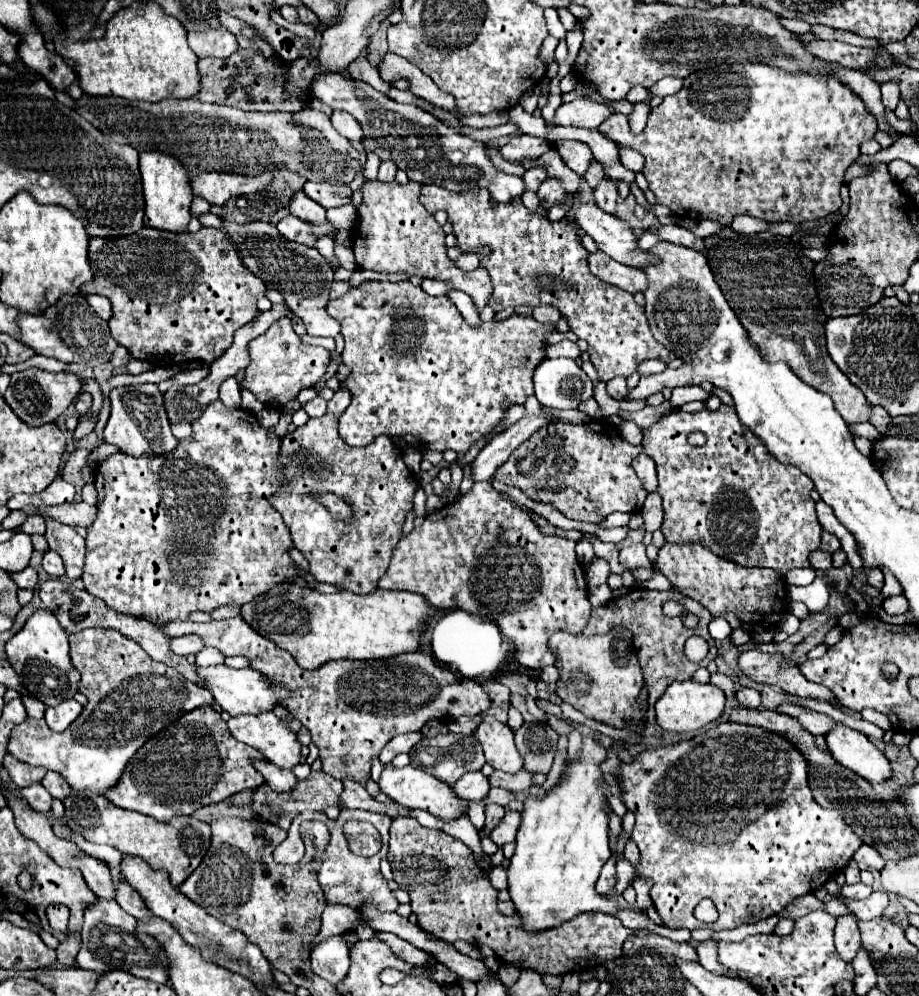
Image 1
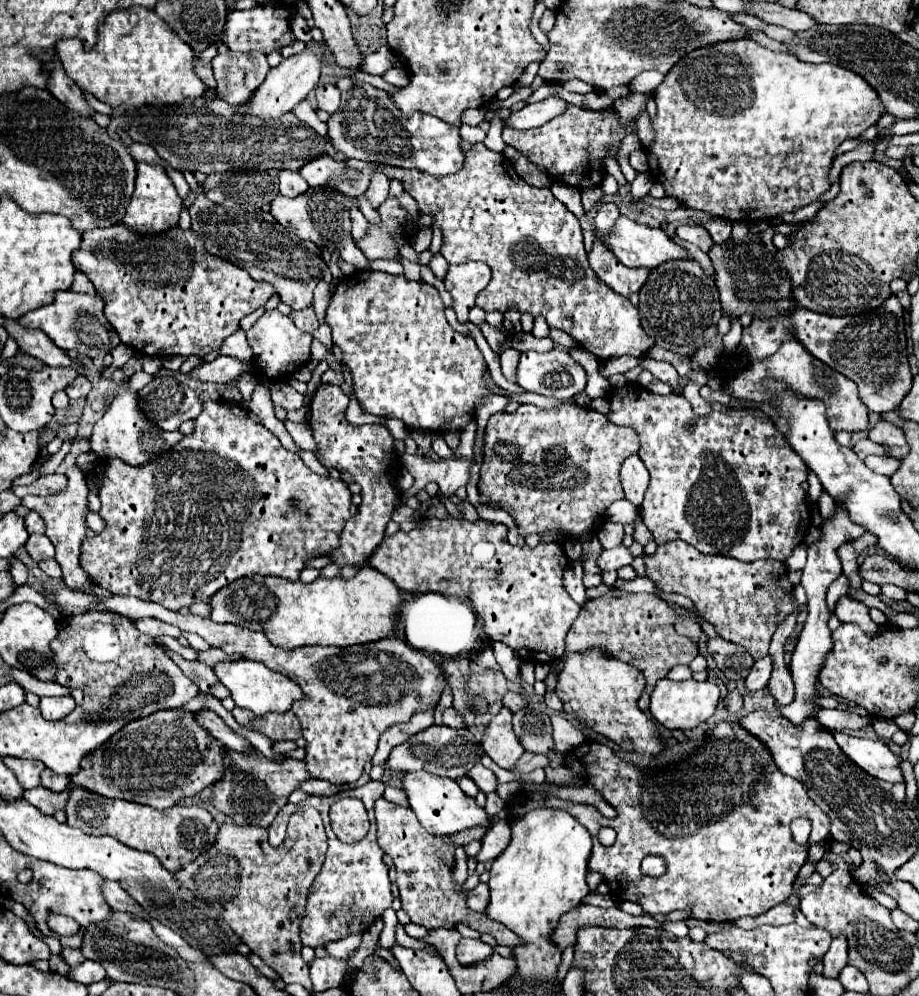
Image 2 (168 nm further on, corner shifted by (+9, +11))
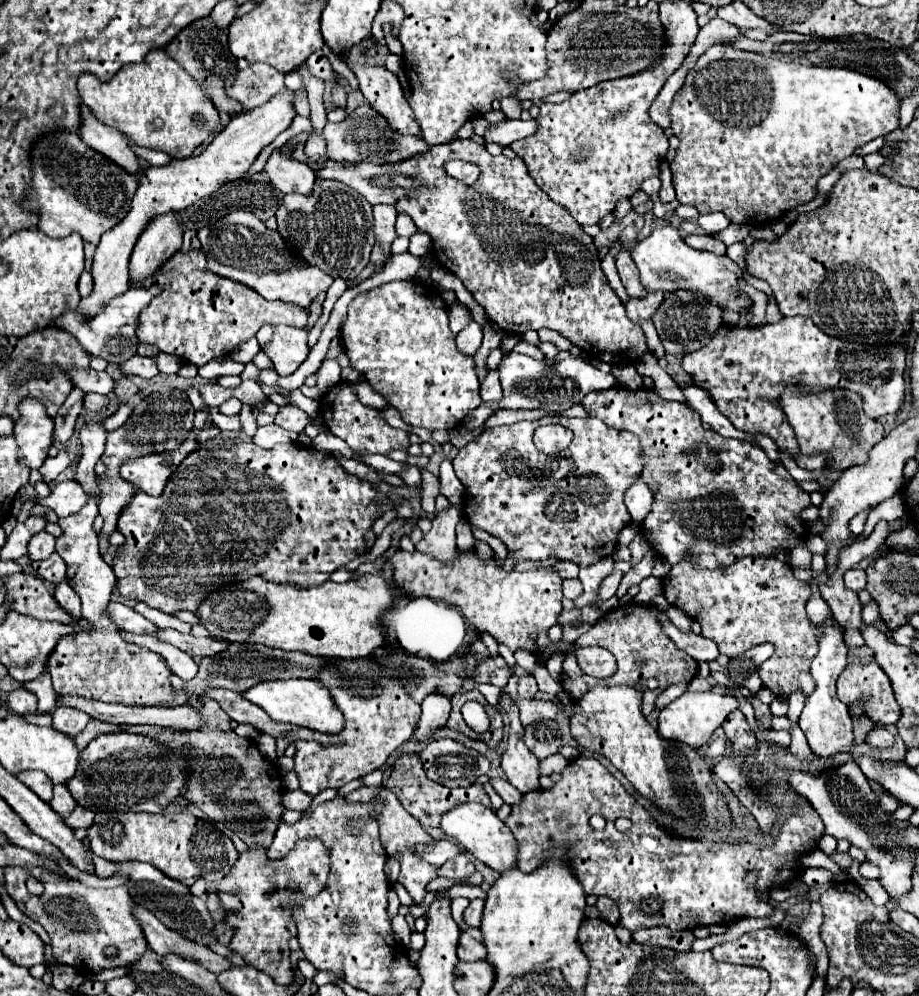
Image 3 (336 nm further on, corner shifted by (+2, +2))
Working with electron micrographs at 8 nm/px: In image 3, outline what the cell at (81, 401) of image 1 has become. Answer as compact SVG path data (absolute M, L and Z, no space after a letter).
M84 394L84 410L100 412L102 408L108 406L108 398L102 394Z

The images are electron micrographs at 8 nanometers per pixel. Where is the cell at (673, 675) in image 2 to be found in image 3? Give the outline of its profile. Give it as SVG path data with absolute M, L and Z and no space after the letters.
M678 682L678 684L672 684L670 688L666 688L660 696L658 696L658 700L656 700L656 708L664 708L664 706L668 706L668 702L672 702L672 700L676 700L678 696L682 696L684 692L686 692L686 688L688 688L688 682Z

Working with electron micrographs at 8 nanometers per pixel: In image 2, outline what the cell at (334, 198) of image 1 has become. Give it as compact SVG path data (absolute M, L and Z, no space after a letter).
M461 141L465 153L465 167L455 175L433 177L419 169L401 169L381 163L369 161L337 161L331 155L321 155L309 163L305 163L299 173L311 187L335 187L343 195L361 195L369 189L371 175L375 171L385 173L389 179L399 179L405 185L405 191L417 201L419 211L433 217L433 223L441 227L443 245L441 255L451 265L467 263L467 261L483 261L491 267L493 277L489 285L479 291L475 305L481 307L485 313L489 311L509 311L515 307L519 313L531 313L533 317L543 315L549 327L561 329L569 333L585 351L593 353L599 359L611 359L621 355L643 357L655 343L643 331L639 313L631 305L627 297L615 295L611 287L607 287L591 269L587 261L587 251L583 247L583 233L579 227L579 219L559 201L553 197L549 187L531 187L527 185L513 169L511 161L503 153L495 153L487 149L483 143L467 143Z

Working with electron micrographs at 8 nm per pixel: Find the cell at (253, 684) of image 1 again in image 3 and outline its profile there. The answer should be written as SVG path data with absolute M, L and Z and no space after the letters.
M266 680L258 682L258 686L248 688L242 692L242 698L258 704L272 720L276 722L288 722L296 726L304 726L310 730L318 730L324 734L334 734L344 728L342 712L336 708L332 696L318 680Z

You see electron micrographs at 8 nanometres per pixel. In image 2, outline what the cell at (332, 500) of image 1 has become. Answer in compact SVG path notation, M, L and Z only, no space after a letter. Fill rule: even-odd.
M207 401L203 405L201 415L195 419L197 427L191 435L185 435L171 451L163 453L159 459L147 463L147 467L131 467L127 463L123 463L121 459L109 459L109 461L99 461L105 477L103 477L103 487L99 493L101 499L101 511L99 515L103 517L103 521L107 523L107 529L91 539L83 541L81 547L81 563L83 569L91 575L93 583L111 591L113 595L133 595L137 599L143 601L153 601L159 603L171 611L179 611L181 607L189 607L191 603L209 603L211 595L215 591L219 591L219 587L225 587L227 583L245 577L245 575L275 575L275 577L283 577L289 581L297 581L299 573L305 569L305 563L313 557L321 557L321 555L329 555L331 551L335 551L339 547L339 535L345 527L345 523L357 513L357 507L351 501L351 491L349 485L341 479L333 479L333 477L321 477L317 473L313 473L303 459L293 453L287 451L279 439L267 431L261 423L253 421L247 411L235 403L223 403L223 401ZM293 501L297 501L299 505L295 507Z

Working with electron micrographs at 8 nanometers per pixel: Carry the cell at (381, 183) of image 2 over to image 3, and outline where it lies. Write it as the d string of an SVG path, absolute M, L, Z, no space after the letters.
M378 204L374 206L374 236L376 244L372 248L372 262L384 264L384 256L390 254L390 244L396 238L394 224L396 224L396 208L390 204Z

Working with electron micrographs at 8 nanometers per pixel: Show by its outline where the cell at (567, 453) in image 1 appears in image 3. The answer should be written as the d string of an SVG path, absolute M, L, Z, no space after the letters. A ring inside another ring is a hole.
M542 418L542 420L536 420L536 422L516 422L512 426L498 426L498 428L490 428L490 430L484 430L478 438L474 438L472 442L468 442L464 448L460 448L458 456L454 458L454 470L456 470L456 476L460 478L460 482L466 486L466 492L468 492L468 500L466 500L466 506L462 504L464 508L464 516L470 524L474 524L476 528L482 528L486 532L490 532L492 536L500 538L508 550L514 550L516 554L516 560L546 560L550 556L556 556L558 560L572 560L576 562L578 566L588 566L588 564L594 564L598 562L600 558L606 558L606 556L612 556L614 550L616 550L616 538L618 538L618 532L630 524L630 514L628 514L628 508L624 504L624 490L634 484L634 480L640 478L642 470L644 470L644 456L642 456L642 450L640 450L640 440L630 434L630 432L624 432L624 430L614 430L614 428L608 428L602 420L598 418ZM544 424L560 424L564 428L570 428L574 432L574 440L570 442L570 446L566 450L562 450L560 454L554 454L554 456L546 456L542 452L536 450L536 446L532 444L532 434L538 426L544 426Z

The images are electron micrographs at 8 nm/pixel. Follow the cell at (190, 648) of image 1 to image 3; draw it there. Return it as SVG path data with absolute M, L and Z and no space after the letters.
M112 602L108 606L108 612L112 616L112 620L126 632L132 632L132 634L148 634L152 636L154 632L158 632L158 626L152 624L150 620L146 620L142 614L138 614L136 610L124 606L124 604L118 604L118 602Z

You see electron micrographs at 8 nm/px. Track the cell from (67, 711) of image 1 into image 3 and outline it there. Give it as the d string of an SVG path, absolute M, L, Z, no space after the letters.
M58 706L52 712L52 728L58 732L64 732L64 734L72 734L72 736L82 732L84 726L88 724L88 720L90 720L90 716L86 712L76 710L76 708Z

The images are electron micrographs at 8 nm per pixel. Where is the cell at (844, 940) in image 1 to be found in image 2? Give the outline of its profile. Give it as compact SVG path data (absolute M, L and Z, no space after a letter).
M835 937L829 951L825 953L823 957L823 977L829 977L829 979L837 979L841 969L847 965L847 941L841 937Z

